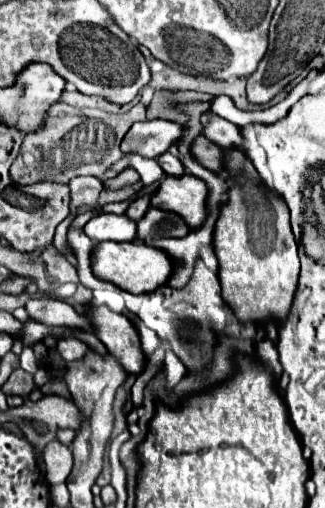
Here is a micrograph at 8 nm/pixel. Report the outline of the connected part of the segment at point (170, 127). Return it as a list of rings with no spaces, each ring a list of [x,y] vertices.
[[[170,120],[136,122],[122,140],[120,150],[124,154],[140,154],[144,158],[156,158],[158,154],[166,152],[170,144],[176,142],[182,134],[184,128]]]

